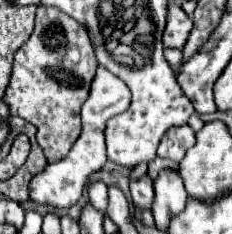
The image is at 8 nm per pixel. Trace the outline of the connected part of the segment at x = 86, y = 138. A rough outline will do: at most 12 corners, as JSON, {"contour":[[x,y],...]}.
{"contour":[[99,65],[67,157],[31,179],[31,199],[67,209],[103,167],[107,119],[127,85]]}

